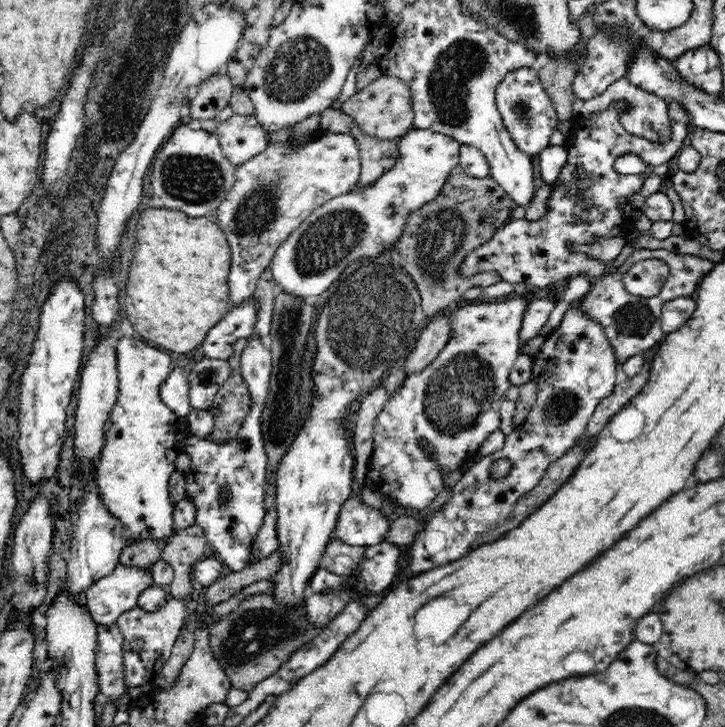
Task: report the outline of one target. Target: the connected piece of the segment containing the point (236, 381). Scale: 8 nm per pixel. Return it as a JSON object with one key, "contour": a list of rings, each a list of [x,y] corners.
{"contour":[[[241,338],[234,344],[234,353],[228,358],[230,376],[219,386],[208,411],[213,416],[213,432],[208,440],[226,443],[236,438],[250,412],[250,391],[241,373],[240,358],[248,340]]]}

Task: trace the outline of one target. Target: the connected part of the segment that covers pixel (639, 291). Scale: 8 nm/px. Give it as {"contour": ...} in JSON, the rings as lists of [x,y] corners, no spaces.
{"contour":[[[654,258],[639,260],[624,273],[624,287],[629,294],[652,298],[660,293],[668,275],[669,266],[664,261]]]}

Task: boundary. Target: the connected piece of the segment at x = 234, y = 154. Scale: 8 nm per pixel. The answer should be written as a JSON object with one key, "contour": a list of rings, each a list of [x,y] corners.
{"contour":[[[240,116],[221,121],[214,133],[223,156],[234,166],[260,154],[269,144],[266,131],[254,116]]]}

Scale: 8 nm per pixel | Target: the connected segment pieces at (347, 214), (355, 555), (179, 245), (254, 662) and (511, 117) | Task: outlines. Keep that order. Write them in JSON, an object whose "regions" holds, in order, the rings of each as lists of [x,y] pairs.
{"regions":[[[[412,129],[398,138],[399,155],[394,166],[366,186],[327,200],[309,214],[277,248],[270,270],[283,293],[313,300],[324,294],[340,274],[356,260],[374,259],[396,247],[411,212],[440,194],[452,169],[459,164],[461,144],[428,129]]],[[[333,539],[324,550],[319,568],[348,577],[362,563],[364,550],[366,550],[364,546],[350,546]]],[[[148,208],[138,218],[136,248],[128,272],[126,290],[126,316],[146,340],[156,346],[184,354],[204,342],[208,330],[222,321],[228,310],[228,272],[230,272],[230,248],[226,236],[218,224],[208,218],[190,218],[181,210],[170,208]]],[[[270,593],[246,597],[235,609],[209,628],[209,641],[216,660],[229,676],[234,688],[249,693],[259,682],[272,676],[288,660],[289,656],[324,630],[324,626],[312,626],[307,621],[305,606],[286,608],[275,601]]],[[[524,67],[508,73],[497,86],[495,101],[505,127],[522,152],[539,153],[551,145],[550,136],[556,132],[559,118],[555,105],[542,87],[535,69]]]]}

